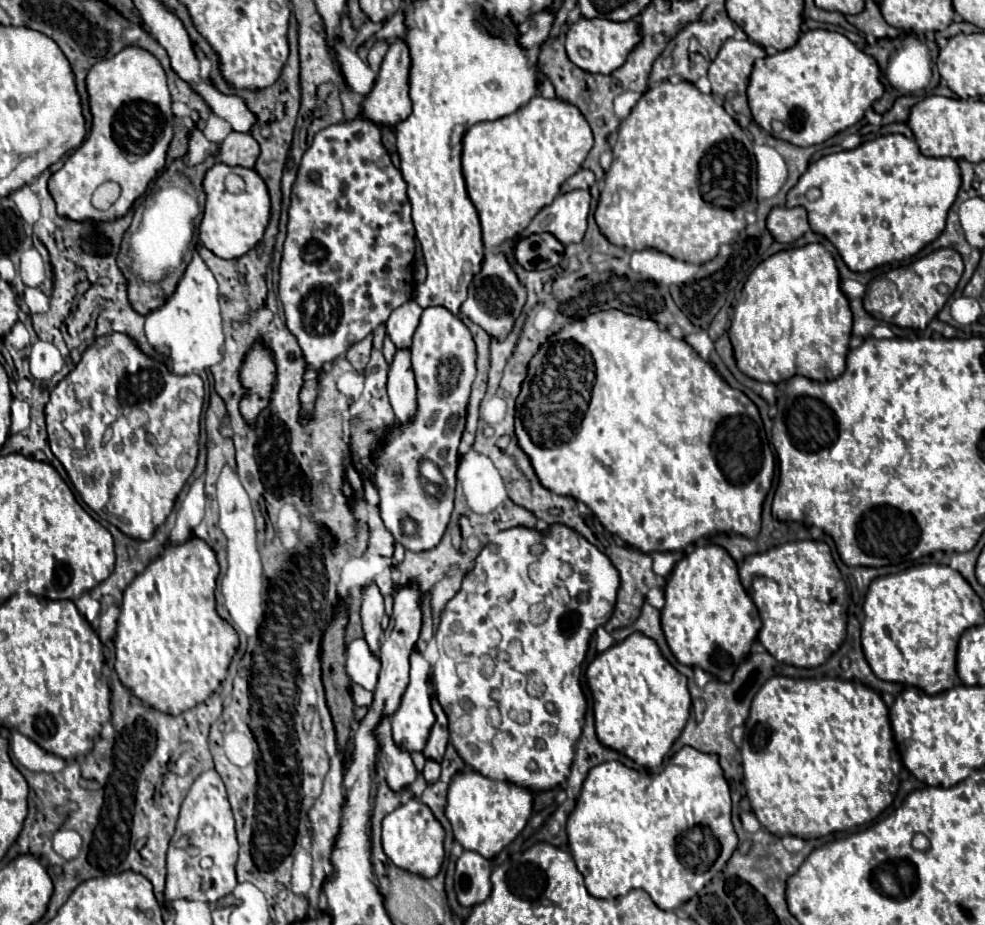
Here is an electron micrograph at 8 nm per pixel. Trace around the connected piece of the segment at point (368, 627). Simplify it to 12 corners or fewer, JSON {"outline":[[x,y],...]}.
{"outline":[[375,584],[363,590],[363,632],[379,656],[383,596]]}

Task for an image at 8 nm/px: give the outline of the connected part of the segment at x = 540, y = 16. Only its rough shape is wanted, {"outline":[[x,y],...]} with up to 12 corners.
{"outline":[[543,10],[519,24],[525,50],[543,44],[553,24],[553,12]]}

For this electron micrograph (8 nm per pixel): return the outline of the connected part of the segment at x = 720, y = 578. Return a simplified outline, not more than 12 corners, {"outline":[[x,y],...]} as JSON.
{"outline":[[695,548],[665,584],[681,664],[729,682],[761,618],[725,548]]}

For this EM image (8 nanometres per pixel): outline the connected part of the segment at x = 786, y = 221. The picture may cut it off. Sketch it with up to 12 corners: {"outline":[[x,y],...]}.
{"outline":[[775,206],[767,228],[779,242],[809,230],[801,206]]}

